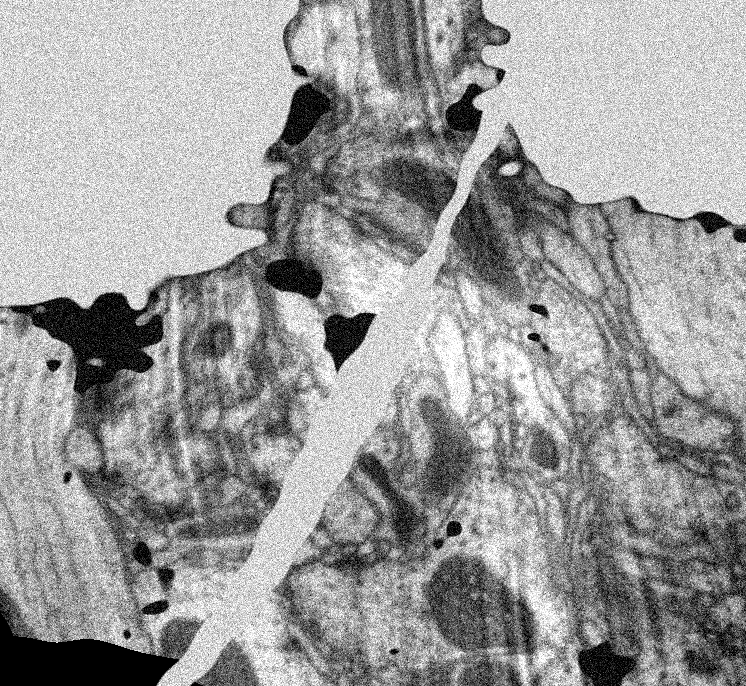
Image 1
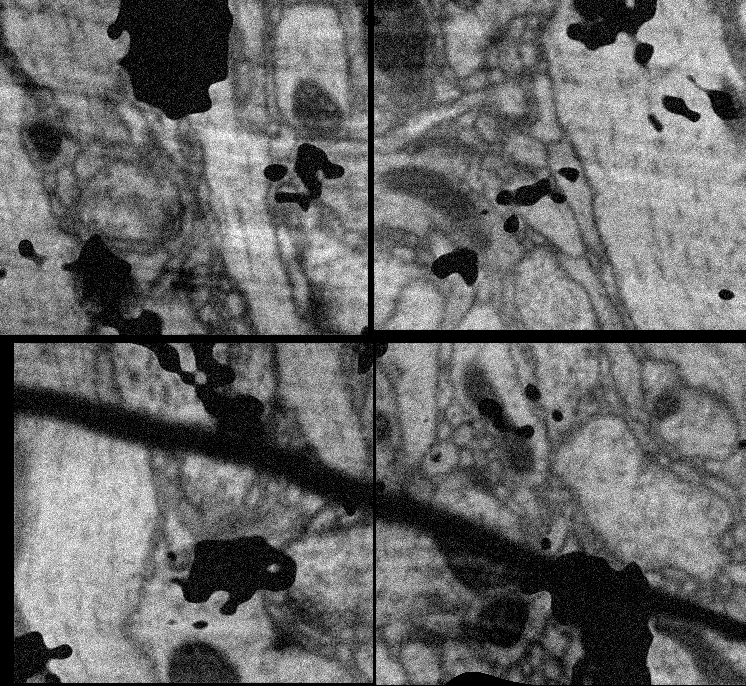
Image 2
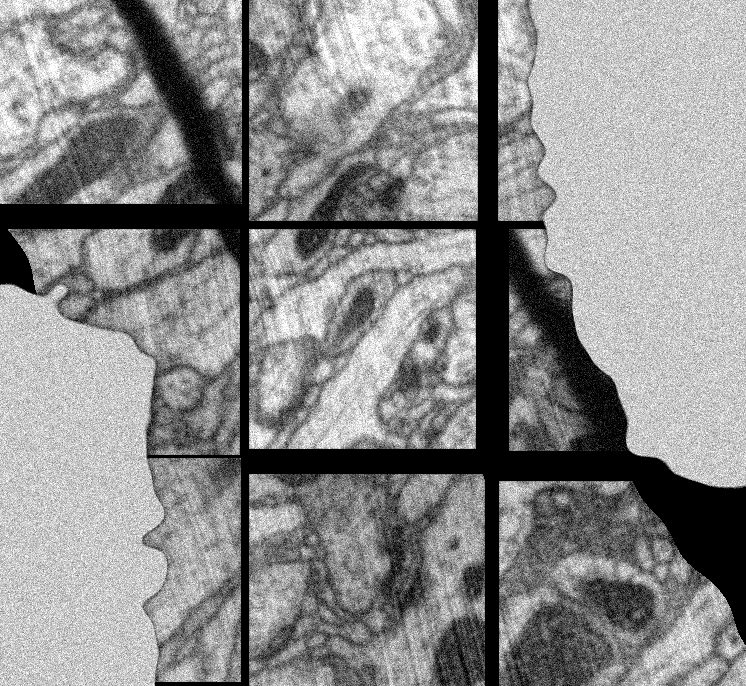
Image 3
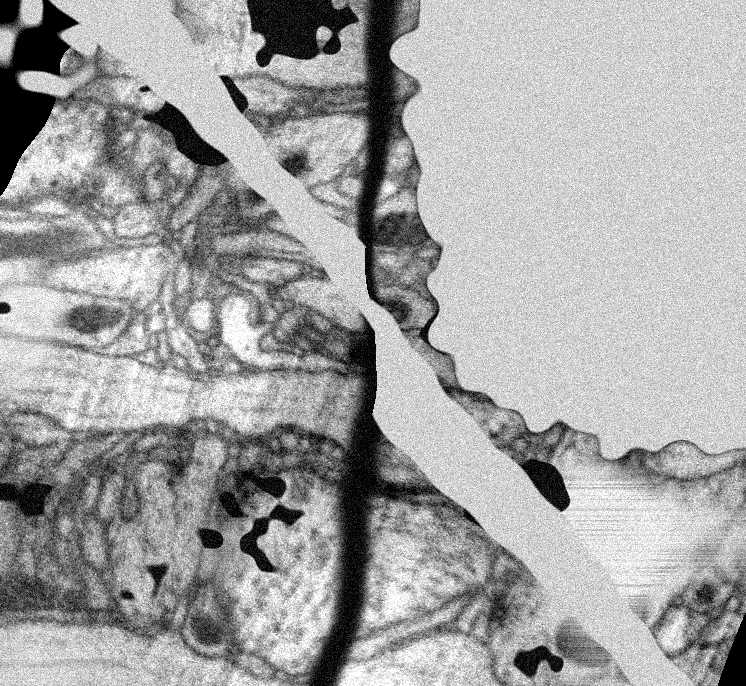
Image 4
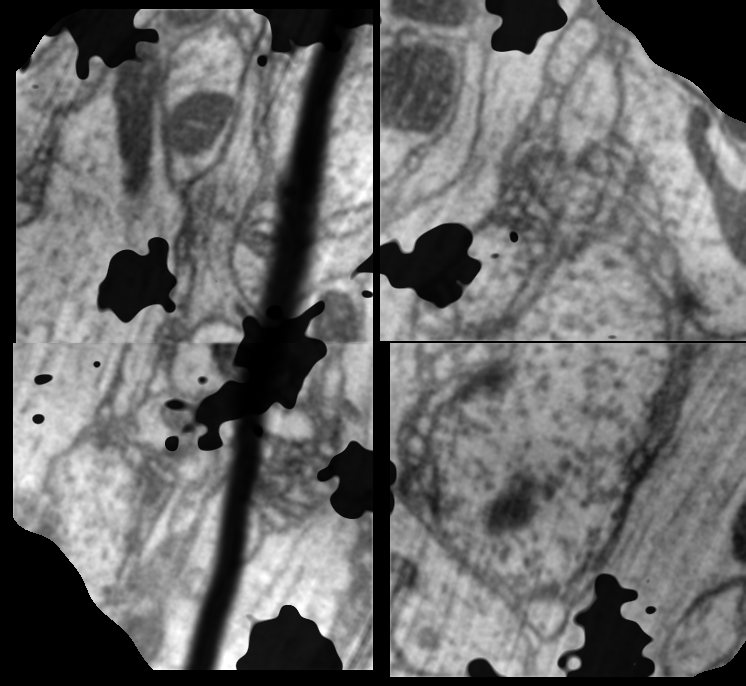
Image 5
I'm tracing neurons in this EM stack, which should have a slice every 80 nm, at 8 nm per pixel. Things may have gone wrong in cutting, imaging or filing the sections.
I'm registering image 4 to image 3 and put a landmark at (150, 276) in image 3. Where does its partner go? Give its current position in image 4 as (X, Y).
(59, 341)

